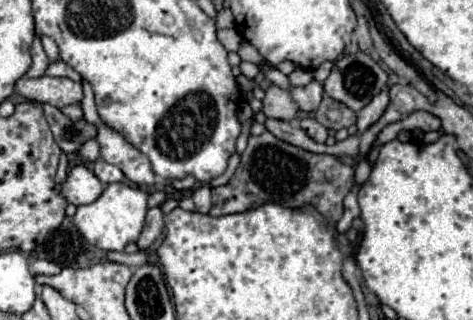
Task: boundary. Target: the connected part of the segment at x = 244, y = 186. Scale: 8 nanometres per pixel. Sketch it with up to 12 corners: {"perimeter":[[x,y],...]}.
{"perimeter":[[264,131],[210,215],[264,203],[342,217],[354,169]]}

